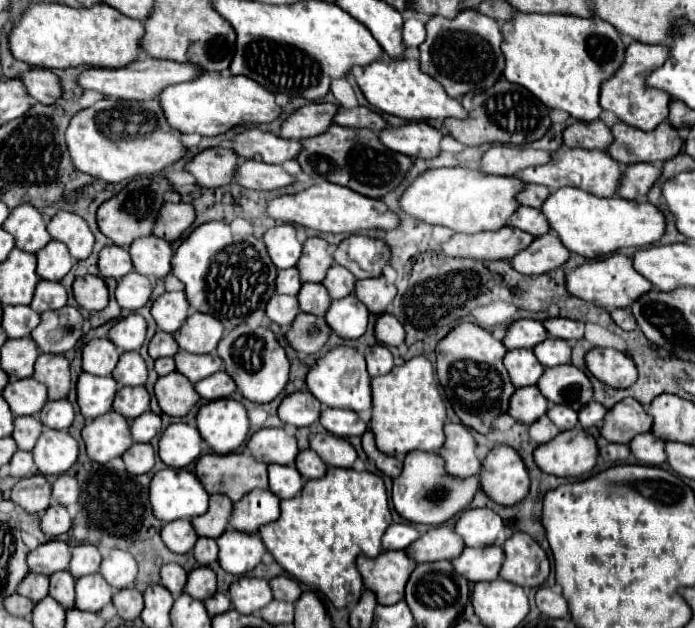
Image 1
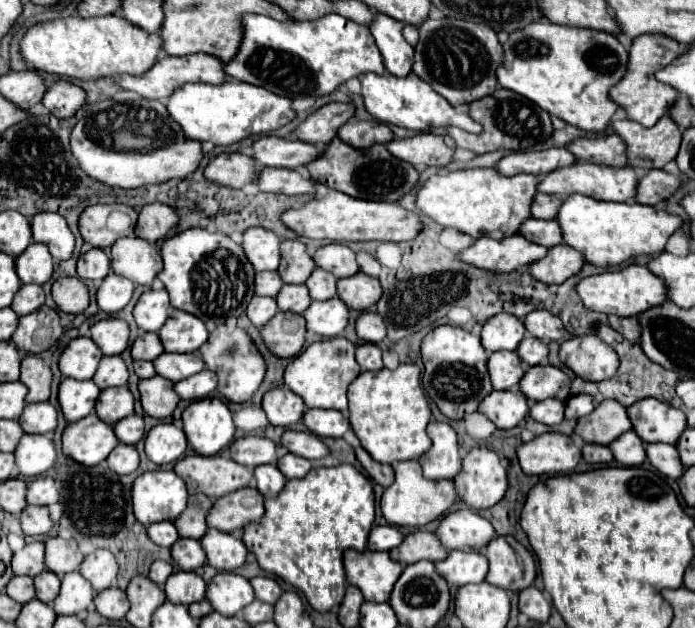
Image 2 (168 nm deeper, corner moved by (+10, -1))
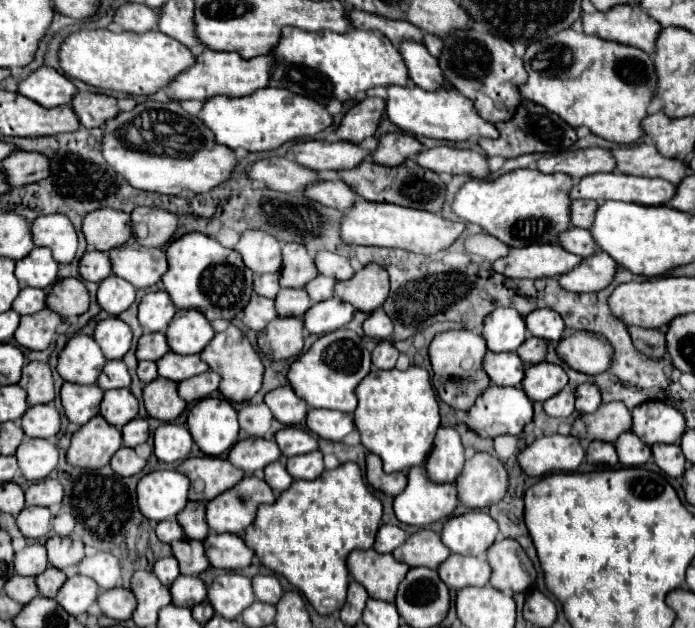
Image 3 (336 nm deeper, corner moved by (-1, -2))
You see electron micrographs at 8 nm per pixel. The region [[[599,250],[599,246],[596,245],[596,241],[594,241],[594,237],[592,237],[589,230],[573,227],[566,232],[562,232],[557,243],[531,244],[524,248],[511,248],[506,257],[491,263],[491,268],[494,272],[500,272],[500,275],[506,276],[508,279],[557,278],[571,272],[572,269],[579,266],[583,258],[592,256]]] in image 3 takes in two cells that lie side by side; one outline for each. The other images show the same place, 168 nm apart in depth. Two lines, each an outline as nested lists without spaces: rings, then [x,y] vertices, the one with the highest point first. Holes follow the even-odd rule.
[[[573,227],[566,232],[562,232],[557,243],[568,252],[581,256],[582,259],[592,256],[600,250],[599,246],[596,245],[596,241],[594,241],[594,237],[592,237],[592,233],[583,228]]]
[[[559,243],[531,244],[524,248],[511,248],[510,253],[508,253],[506,257],[491,263],[491,268],[494,272],[500,272],[500,275],[506,276],[508,279],[536,280],[557,278],[567,272],[571,272],[571,270],[579,266],[581,262],[581,256],[568,252],[568,250],[565,250]]]

